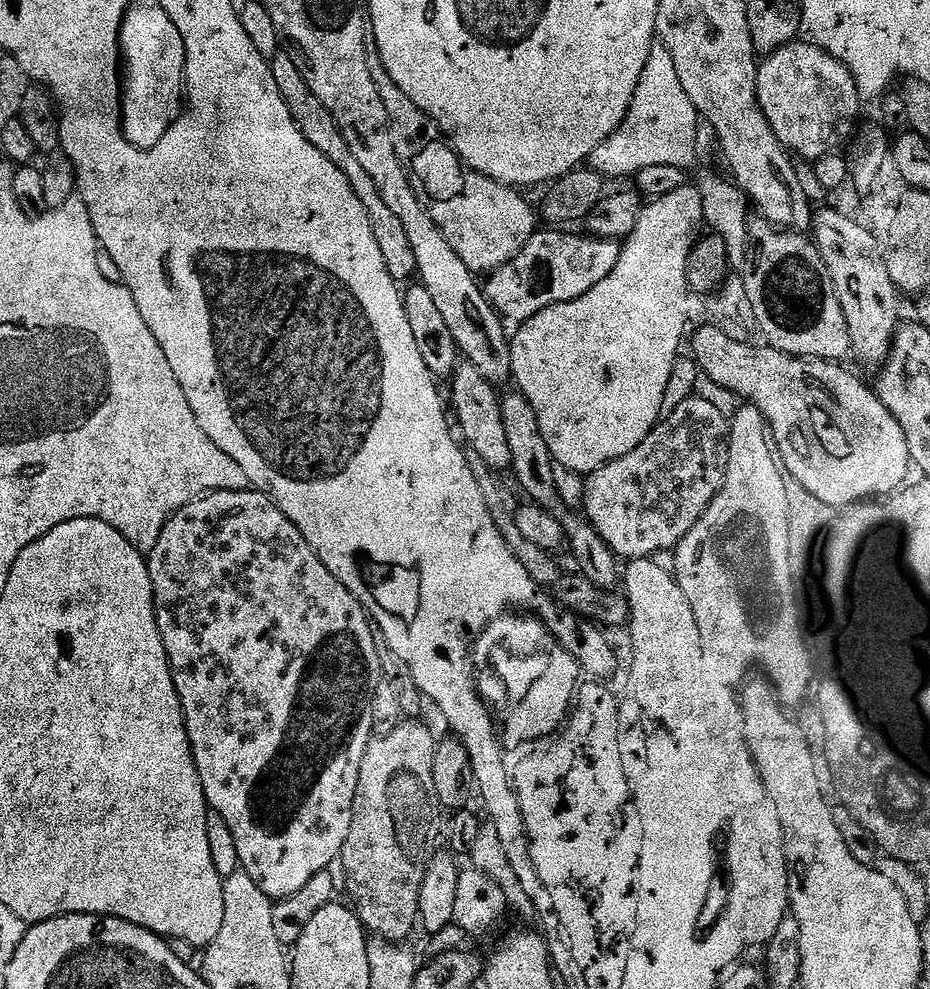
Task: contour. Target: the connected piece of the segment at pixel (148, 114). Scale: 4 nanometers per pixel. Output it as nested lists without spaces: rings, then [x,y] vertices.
[[[155,2],[133,3],[120,27],[122,95],[120,118],[126,142],[148,152],[175,126],[186,104],[186,46],[178,26]]]

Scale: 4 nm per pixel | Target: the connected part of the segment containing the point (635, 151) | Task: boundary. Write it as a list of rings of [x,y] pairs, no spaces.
[[[663,42],[653,43],[644,74],[634,90],[626,118],[606,142],[592,151],[590,167],[605,178],[611,176],[635,177],[646,166],[678,166],[692,170],[696,164],[696,143],[700,140],[702,117],[694,102],[682,90],[674,58]]]

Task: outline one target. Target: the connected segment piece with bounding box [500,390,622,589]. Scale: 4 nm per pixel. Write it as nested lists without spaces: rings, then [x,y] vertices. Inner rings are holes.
[[[512,390],[512,393],[508,395],[505,393],[501,397],[500,409],[502,420],[506,422],[506,439],[510,441],[510,454],[512,455],[510,472],[511,475],[516,475],[521,490],[528,495],[525,497],[539,508],[544,508],[559,518],[560,524],[564,527],[567,547],[569,549],[572,547],[572,552],[576,555],[577,562],[580,563],[579,571],[582,575],[600,588],[615,589],[622,580],[621,565],[616,565],[618,557],[602,538],[602,534],[598,534],[598,530],[594,530],[594,526],[588,523],[587,519],[579,515],[576,517],[575,511],[566,511],[554,480],[556,464],[546,446],[546,438],[542,438],[542,430],[538,426],[538,418],[534,414],[533,407],[523,395]]]

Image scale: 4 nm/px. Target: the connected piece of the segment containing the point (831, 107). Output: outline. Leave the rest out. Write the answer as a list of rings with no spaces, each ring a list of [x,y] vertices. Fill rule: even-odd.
[[[793,42],[782,46],[777,52],[767,53],[756,70],[756,89],[762,114],[766,114],[766,122],[770,122],[778,142],[793,157],[804,162],[815,162],[824,156],[833,155],[839,149],[836,147],[840,143],[843,145],[853,135],[861,119],[862,101],[850,70],[846,70],[843,62],[826,50],[807,42]]]

